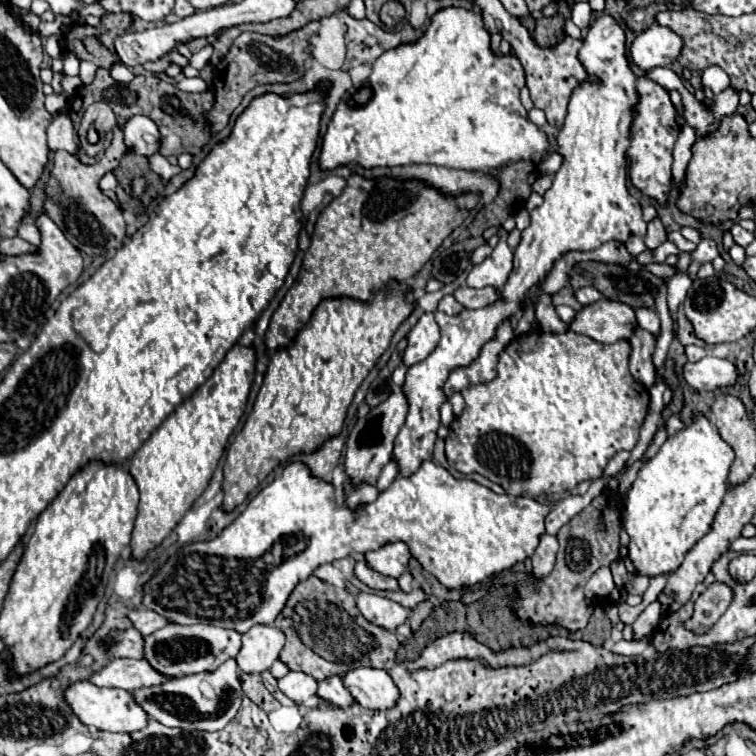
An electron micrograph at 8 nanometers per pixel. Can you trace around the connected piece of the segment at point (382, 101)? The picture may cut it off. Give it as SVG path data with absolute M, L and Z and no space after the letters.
M445 7L439 9L433 17L425 33L415 41L415 43L405 43L395 49L389 49L383 53L375 63L373 63L373 73L369 79L359 87L351 89L341 97L341 103L337 105L337 111L327 127L327 133L323 137L323 147L321 147L321 157L319 163L323 169L333 169L337 165L347 165L349 159L355 159L363 167L395 167L395 165L409 165L409 163L433 163L441 167L451 167L451 169L497 169L501 165L519 161L519 159L531 159L533 163L539 163L545 153L547 153L547 137L535 123L529 121L525 107L519 101L519 89L525 85L525 73L515 55L497 55L491 49L491 33L483 25L483 15L481 11L475 9L463 9L463 7Z

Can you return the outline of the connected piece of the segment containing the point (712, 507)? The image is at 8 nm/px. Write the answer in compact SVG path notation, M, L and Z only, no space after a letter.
M695 413L691 425L685 425L675 435L667 437L657 455L643 463L637 479L627 491L623 507L623 527L631 537L629 557L633 559L639 575L651 577L659 573L673 573L681 565L685 553L711 529L711 521L727 493L727 475L733 457L731 445L721 439L717 427L703 413Z

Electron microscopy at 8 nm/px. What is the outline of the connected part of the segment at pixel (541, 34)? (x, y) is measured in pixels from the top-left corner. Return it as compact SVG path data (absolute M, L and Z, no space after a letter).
M559 15L557 19L539 23L537 29L533 31L533 37L535 37L535 41L537 41L539 45L551 47L551 45L555 45L557 41L561 41L561 37L563 37L563 25L565 25L565 15Z

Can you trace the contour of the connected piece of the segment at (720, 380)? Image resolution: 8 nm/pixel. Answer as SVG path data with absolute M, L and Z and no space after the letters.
M703 357L695 363L683 365L683 379L701 391L715 391L717 387L727 387L737 381L737 369L727 359Z

